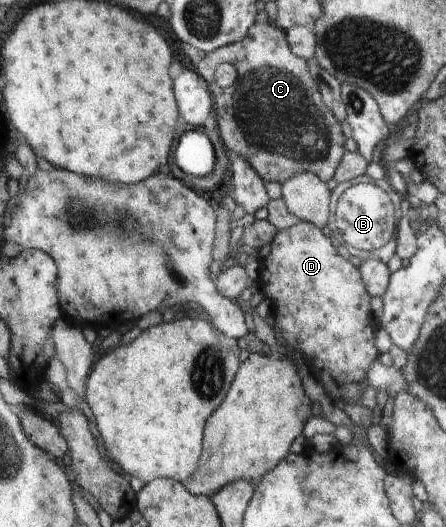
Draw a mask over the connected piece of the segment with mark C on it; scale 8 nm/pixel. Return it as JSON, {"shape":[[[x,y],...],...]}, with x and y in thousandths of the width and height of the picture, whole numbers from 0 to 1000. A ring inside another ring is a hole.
{"shape":[[[572,44],[558,57],[558,68],[540,82],[507,85],[464,101],[439,127],[464,159],[473,159],[500,273],[536,302],[552,304],[592,345],[648,347],[670,328],[706,328],[717,340],[747,338],[747,326],[774,292],[765,239],[742,207],[724,197],[715,167],[693,144],[693,121],[682,110],[657,106],[635,59],[612,44]],[[498,118],[518,120],[531,133],[531,156],[507,167],[484,161],[480,150],[482,131]]]}

